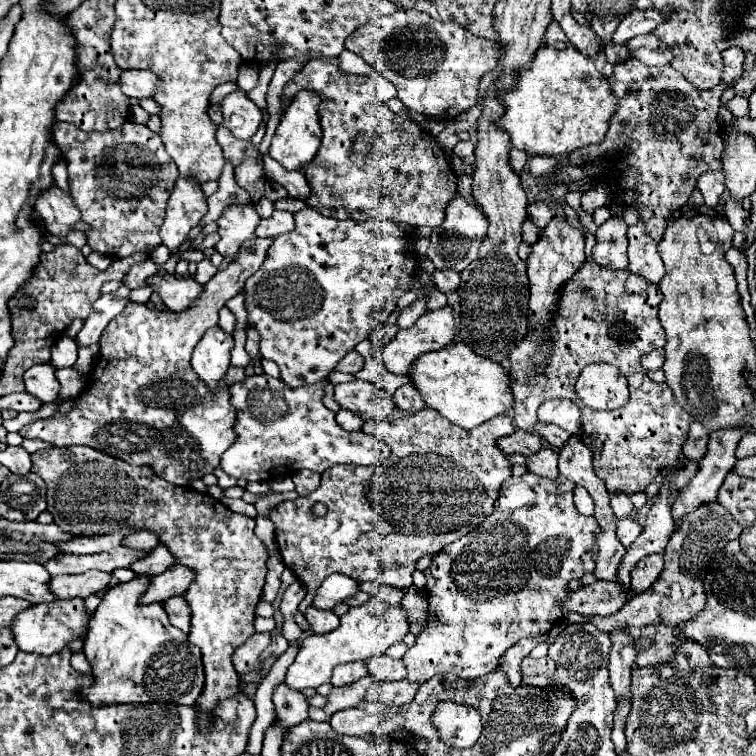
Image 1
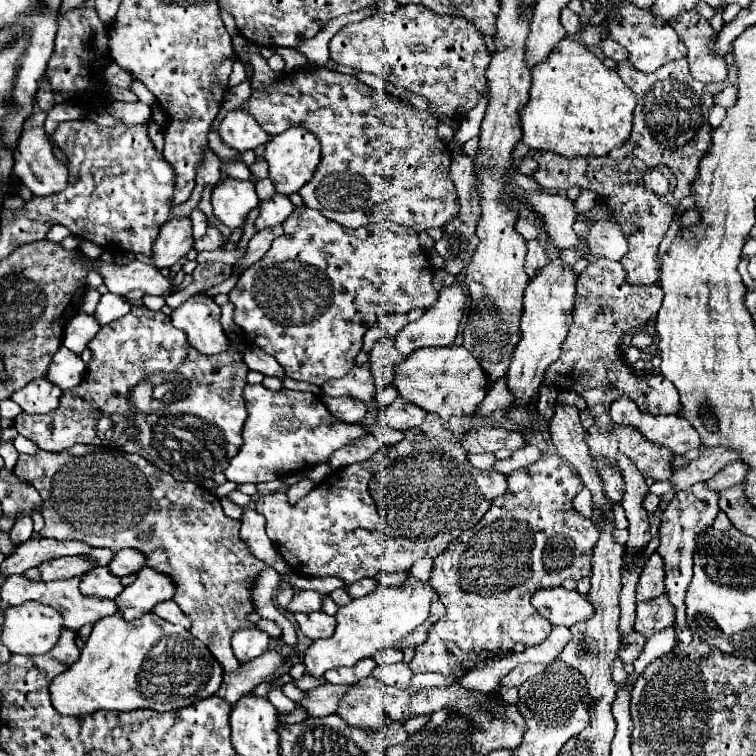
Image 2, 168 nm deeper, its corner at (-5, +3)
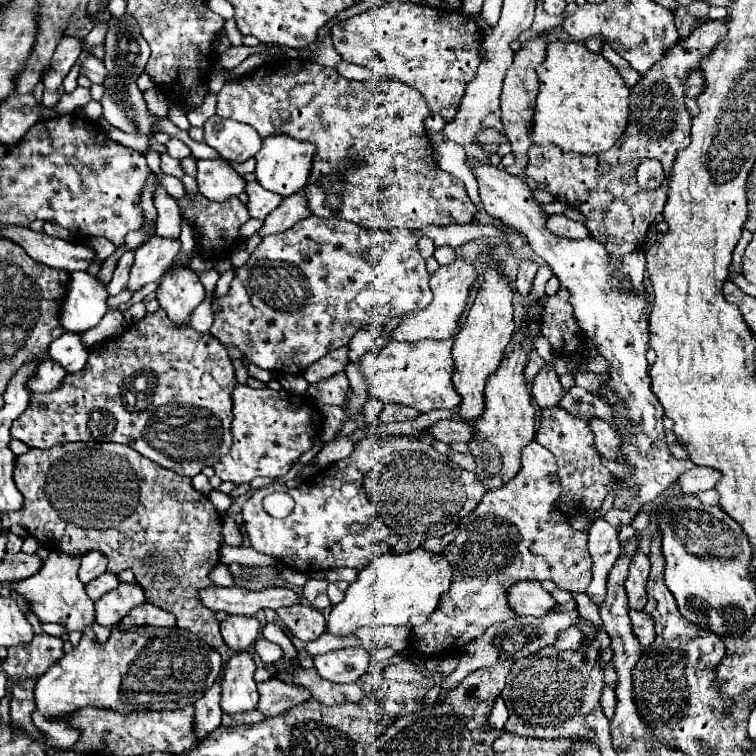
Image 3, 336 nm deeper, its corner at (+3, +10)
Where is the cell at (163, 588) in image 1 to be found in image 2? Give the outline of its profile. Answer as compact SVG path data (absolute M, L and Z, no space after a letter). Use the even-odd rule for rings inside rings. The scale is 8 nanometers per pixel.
M140 569L136 581L128 585L120 597L116 597L118 611L124 621L134 621L148 613L156 603L168 601L172 597L172 581L162 573L152 573L152 569Z

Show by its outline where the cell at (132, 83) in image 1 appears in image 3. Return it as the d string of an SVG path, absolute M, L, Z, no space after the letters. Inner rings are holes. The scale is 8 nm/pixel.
M90 56L90 58L86 58L86 60L82 62L82 66L80 66L80 74L88 76L90 82L100 84L100 82L104 82L104 74L106 74L106 70L104 70L104 62L98 60L98 58L94 58L94 56Z

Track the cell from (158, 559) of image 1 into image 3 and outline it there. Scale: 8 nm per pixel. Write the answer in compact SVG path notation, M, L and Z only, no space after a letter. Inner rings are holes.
M90 552L82 556L82 564L80 564L80 572L78 578L86 584L90 580L94 580L96 576L104 574L108 568L108 558L104 558L104 554L100 552Z

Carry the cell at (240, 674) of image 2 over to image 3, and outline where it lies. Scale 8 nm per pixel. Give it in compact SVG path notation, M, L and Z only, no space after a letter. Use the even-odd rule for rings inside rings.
M214 682L212 688L194 704L196 708L196 724L200 724L198 736L206 738L212 730L220 726L222 710L220 710L220 682Z

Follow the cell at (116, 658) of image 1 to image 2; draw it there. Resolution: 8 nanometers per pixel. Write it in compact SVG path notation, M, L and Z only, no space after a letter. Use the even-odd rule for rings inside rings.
M120 613L96 621L80 659L60 673L50 683L50 701L60 715L86 715L100 709L106 711L134 711L134 709L154 709L154 711L176 711L190 707L206 697L212 697L222 683L222 665L214 659L210 651L198 649L202 643L196 637L188 637L186 629L176 629L174 625L160 621L152 613L134 621L122 621Z

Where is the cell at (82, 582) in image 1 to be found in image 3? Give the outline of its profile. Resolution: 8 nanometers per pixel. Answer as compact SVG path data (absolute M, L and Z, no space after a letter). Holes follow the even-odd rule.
M104 572L104 574L100 574L98 578L94 578L92 582L86 584L86 592L88 592L88 596L90 596L92 600L98 600L98 598L102 598L104 594L108 594L110 590L114 590L116 586L118 586L116 574Z

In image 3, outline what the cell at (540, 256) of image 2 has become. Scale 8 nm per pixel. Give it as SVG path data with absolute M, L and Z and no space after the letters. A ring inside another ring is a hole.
M524 260L518 268L518 276L516 276L516 290L526 296L532 288L532 282L534 282L534 276L536 276L536 270L538 270L538 264L536 262L528 262Z

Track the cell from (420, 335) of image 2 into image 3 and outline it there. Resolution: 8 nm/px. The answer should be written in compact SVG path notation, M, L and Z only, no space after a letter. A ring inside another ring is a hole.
M456 258L452 264L440 266L430 278L430 288L434 288L434 300L430 302L428 308L420 310L418 314L404 316L402 322L396 326L396 330L392 330L392 340L418 342L418 340L426 340L426 338L432 338L432 340L452 338L452 334L458 326L458 318L466 308L468 290L474 284L474 280L476 280L476 270L466 260Z

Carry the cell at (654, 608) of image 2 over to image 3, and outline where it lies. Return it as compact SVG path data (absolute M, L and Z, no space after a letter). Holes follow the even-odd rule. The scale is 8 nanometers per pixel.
M630 610L630 620L632 620L632 630L640 640L640 646L646 648L654 642L654 622L648 612L644 610Z

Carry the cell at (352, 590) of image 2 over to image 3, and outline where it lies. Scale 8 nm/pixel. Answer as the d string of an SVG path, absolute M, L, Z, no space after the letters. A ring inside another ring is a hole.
M330 582L328 586L328 596L330 596L330 602L336 604L340 602L340 598L344 598L344 592L348 590L350 582Z

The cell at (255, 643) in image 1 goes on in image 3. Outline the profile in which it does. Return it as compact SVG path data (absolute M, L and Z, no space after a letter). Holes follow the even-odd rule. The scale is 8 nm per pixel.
M226 616L220 622L220 630L222 630L222 638L230 650L244 652L256 642L260 624L252 616Z

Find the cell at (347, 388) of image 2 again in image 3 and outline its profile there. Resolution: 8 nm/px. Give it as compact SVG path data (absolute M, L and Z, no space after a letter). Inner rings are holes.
M342 346L342 348L328 352L324 358L314 362L312 366L308 366L308 370L304 370L304 378L310 384L316 384L320 380L326 380L326 378L338 374L338 372L344 372L346 364L348 364L348 346Z

